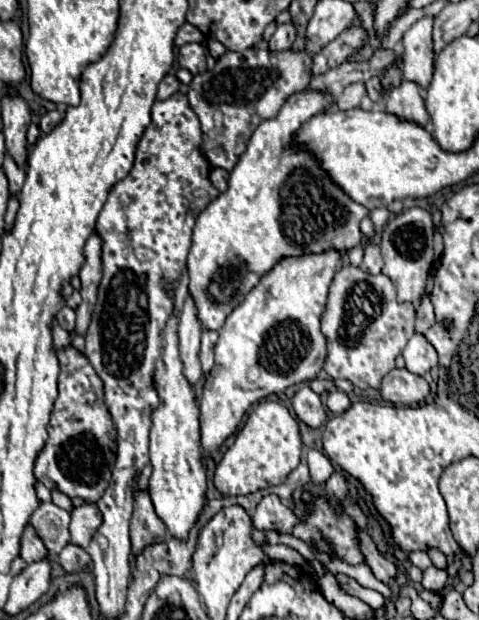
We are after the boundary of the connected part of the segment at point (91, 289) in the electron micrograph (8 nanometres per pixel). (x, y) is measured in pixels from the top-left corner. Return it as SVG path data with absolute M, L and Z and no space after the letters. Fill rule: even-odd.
M92 233L84 245L84 265L78 273L80 277L80 295L82 303L76 309L76 331L86 333L90 323L92 309L96 305L96 293L102 279L102 239L98 233Z

